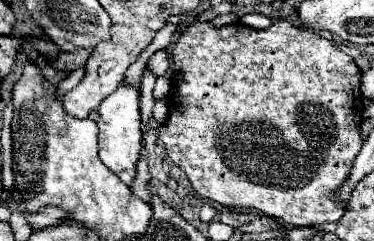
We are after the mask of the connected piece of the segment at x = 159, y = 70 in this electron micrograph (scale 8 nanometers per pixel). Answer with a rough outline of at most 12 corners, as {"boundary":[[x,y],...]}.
{"boundary":[[165,50],[155,52],[147,66],[155,76],[165,76],[169,56]]}

